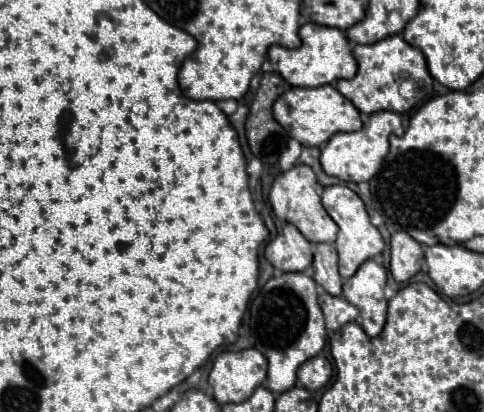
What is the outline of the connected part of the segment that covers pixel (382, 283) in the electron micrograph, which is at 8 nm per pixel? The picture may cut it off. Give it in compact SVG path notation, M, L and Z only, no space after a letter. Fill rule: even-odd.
M368 259L360 265L360 269L344 281L344 299L358 307L362 317L362 329L376 337L380 335L384 323L386 323L386 269L376 263L374 259Z

